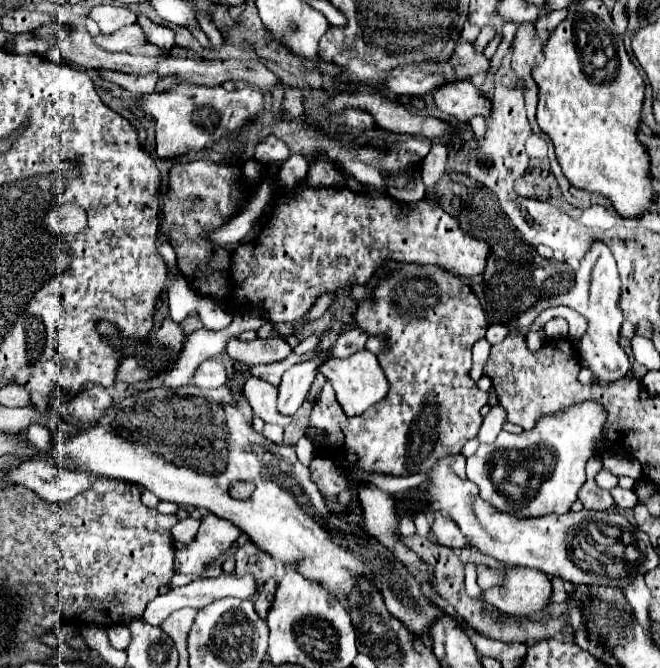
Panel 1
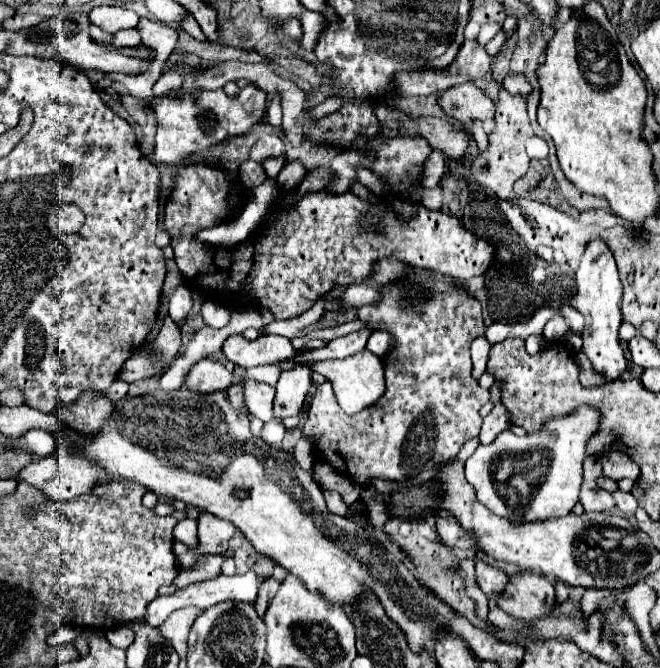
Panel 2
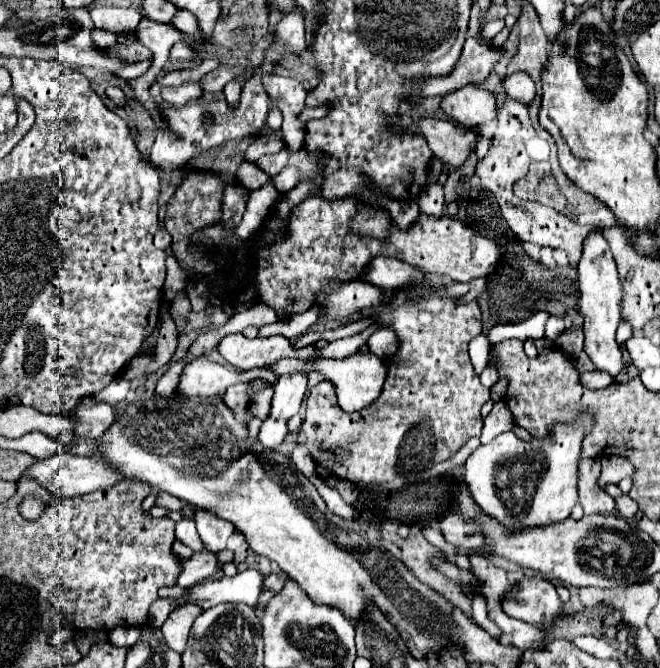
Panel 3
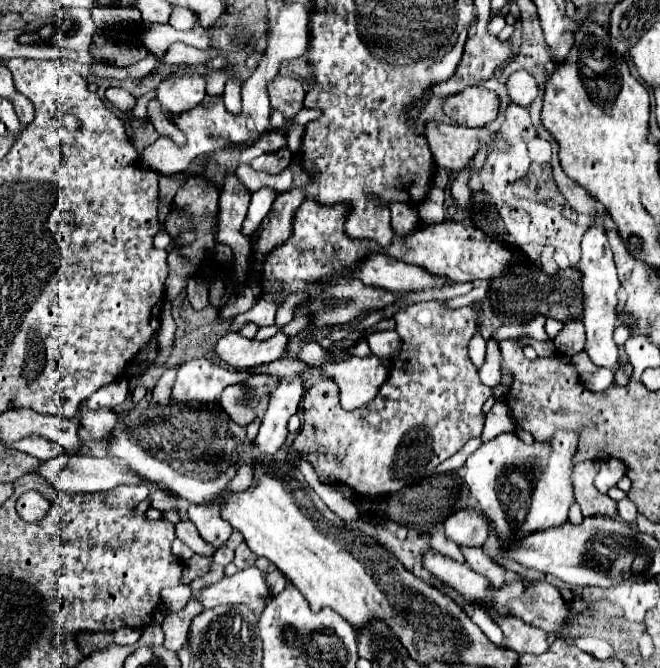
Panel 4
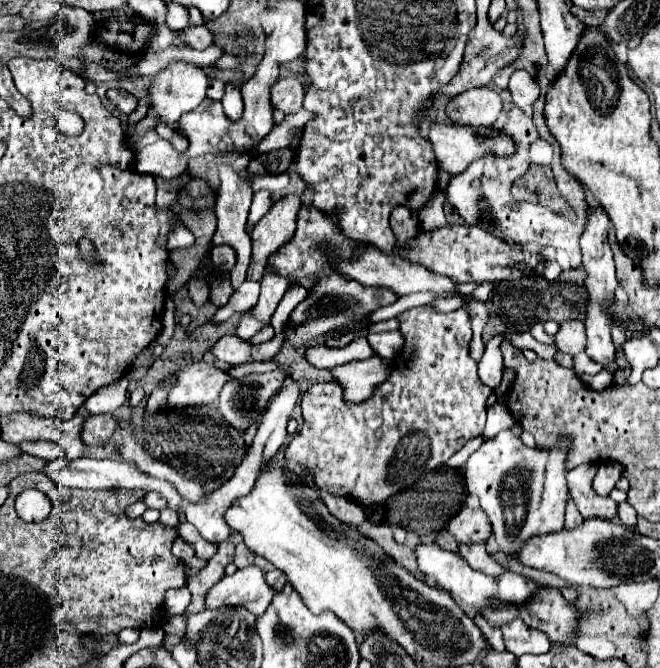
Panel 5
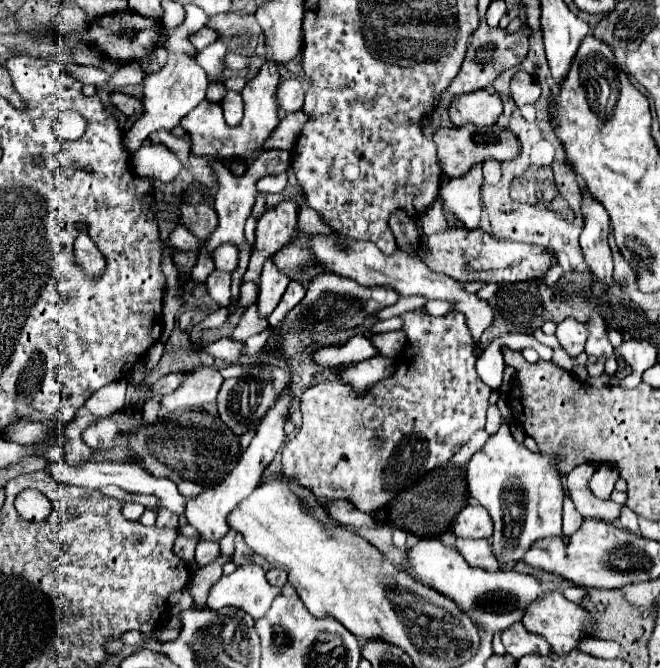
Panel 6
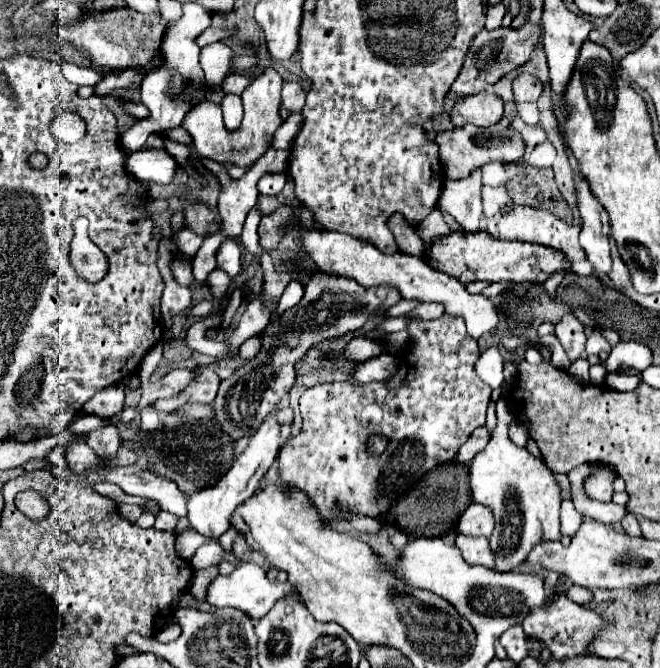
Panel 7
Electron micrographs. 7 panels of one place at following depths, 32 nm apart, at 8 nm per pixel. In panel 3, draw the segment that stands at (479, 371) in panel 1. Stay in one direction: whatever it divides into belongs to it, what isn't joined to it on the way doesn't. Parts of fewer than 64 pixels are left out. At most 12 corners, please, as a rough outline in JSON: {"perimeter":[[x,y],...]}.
{"perimeter":[[485,337],[469,342],[468,353],[476,374],[488,363],[490,343]]}

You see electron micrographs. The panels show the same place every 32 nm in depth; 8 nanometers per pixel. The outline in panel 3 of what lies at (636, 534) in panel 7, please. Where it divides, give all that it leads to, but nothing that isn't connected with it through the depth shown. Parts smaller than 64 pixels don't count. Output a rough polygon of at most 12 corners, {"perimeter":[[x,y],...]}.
{"perimeter":[[628,494],[616,498],[616,510],[622,518],[632,520],[638,512]]}

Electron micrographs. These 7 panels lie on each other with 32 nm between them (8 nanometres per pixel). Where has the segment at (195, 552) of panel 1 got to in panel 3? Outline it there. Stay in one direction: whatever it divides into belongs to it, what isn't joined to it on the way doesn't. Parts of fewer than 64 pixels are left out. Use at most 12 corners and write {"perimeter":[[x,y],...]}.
{"perimeter":[[194,508],[192,520],[210,552],[226,548],[236,530],[216,512]]}

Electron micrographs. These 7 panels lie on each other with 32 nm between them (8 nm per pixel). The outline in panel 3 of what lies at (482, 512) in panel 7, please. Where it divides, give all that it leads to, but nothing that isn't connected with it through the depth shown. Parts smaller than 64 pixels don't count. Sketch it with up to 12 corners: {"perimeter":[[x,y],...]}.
{"perimeter":[[460,514],[440,520],[444,538],[460,550],[484,546],[482,528]]}

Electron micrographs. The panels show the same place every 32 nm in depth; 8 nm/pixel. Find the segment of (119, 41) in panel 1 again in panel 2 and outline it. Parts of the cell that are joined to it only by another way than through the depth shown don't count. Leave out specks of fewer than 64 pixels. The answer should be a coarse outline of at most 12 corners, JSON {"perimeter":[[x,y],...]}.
{"perimeter":[[138,30],[114,34],[110,50],[132,48],[140,44]]}

